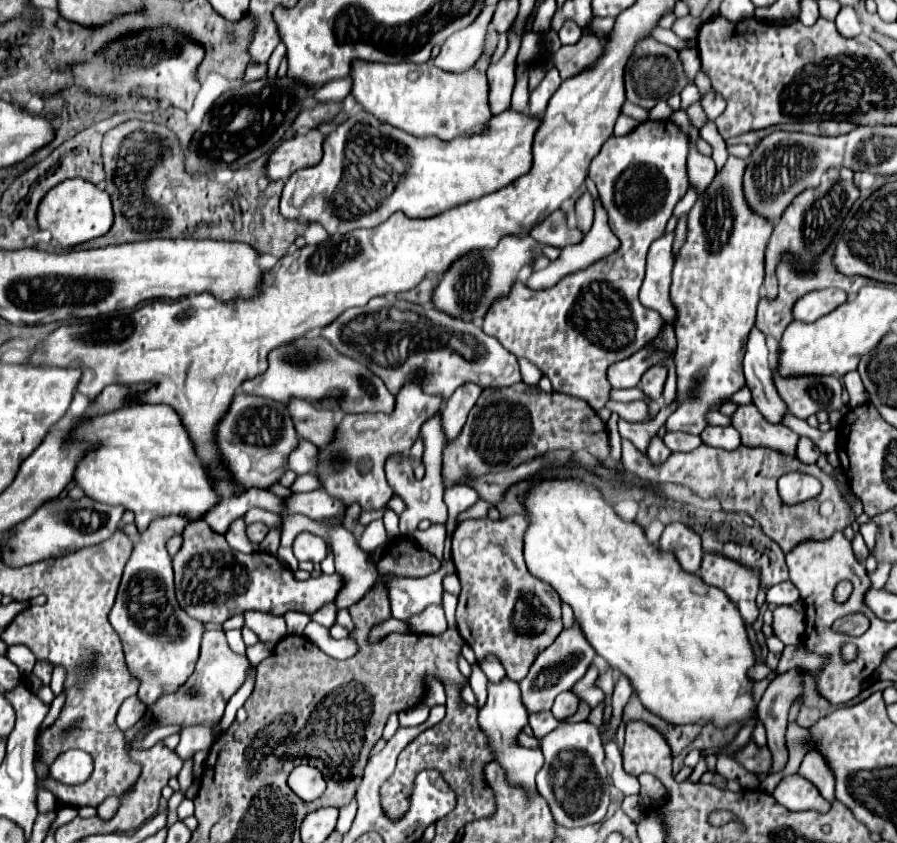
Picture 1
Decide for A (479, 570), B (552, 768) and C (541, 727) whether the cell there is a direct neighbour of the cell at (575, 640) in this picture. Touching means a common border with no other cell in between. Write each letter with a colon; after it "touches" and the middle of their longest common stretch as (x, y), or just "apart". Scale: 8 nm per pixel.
A: touches (539, 653)
B: touches (557, 696)
C: touches (539, 711)

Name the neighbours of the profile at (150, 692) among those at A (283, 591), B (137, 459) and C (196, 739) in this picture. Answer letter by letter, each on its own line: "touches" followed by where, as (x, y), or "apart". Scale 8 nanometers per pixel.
A: touches (176, 597)
B: touches (164, 517)
C: apart

